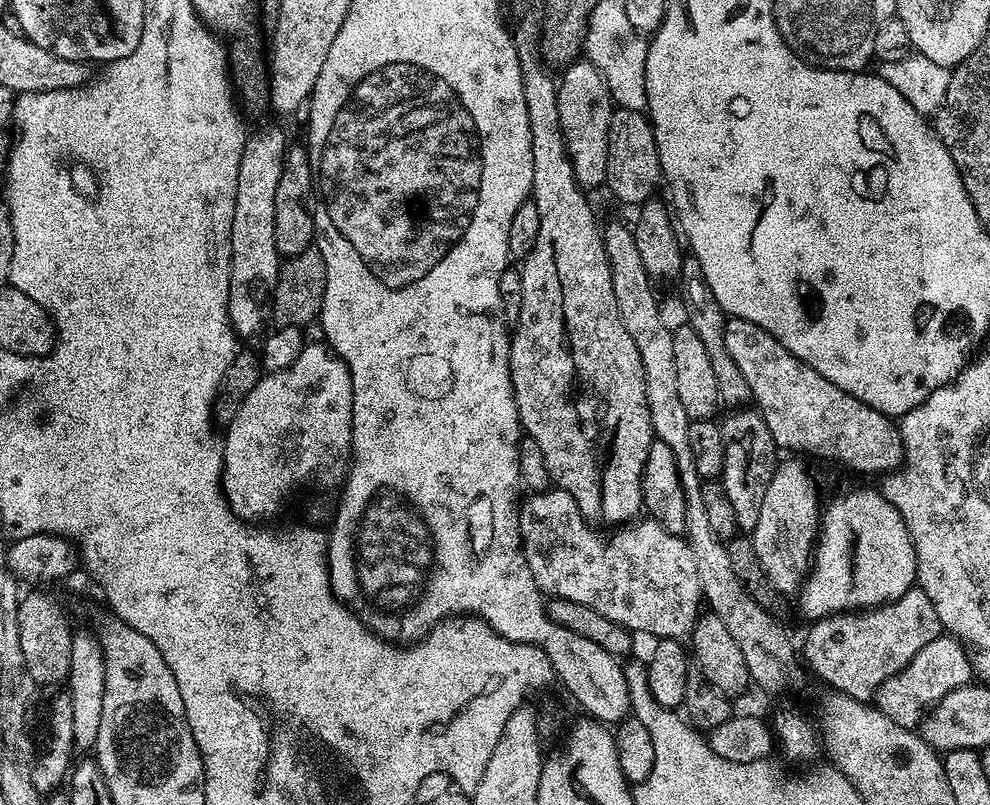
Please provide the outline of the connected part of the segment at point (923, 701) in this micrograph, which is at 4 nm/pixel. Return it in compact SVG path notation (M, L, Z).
M944 634L927 643L898 676L890 676L876 693L874 702L896 725L915 729L930 707L952 690L967 685L973 674L971 657L965 645L957 637Z

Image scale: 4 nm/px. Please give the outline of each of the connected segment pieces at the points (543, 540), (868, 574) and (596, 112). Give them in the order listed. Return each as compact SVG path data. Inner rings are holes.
M557 486L552 490L540 492L519 505L520 542L541 593L588 604L636 634L653 632L656 638L687 637L702 612L698 566L687 539L666 531L651 518L644 518L641 524L622 529L616 544L607 544L591 528L575 498ZM620 552L624 552L625 562L632 567L629 592L626 585L620 584L628 576Z
M872 492L852 494L852 505L856 515L856 537L852 549L856 556L852 560L855 564L855 599L864 606L879 606L897 600L913 587L916 578L916 551L912 545L912 536L908 532L908 525L900 516L900 509L888 501L883 495L875 496Z
M577 58L563 69L558 80L556 97L560 111L560 129L564 131L564 143L568 145L568 156L572 160L572 169L581 188L591 190L605 183L608 174L608 132L611 130L611 118L614 103L603 74L587 58Z

